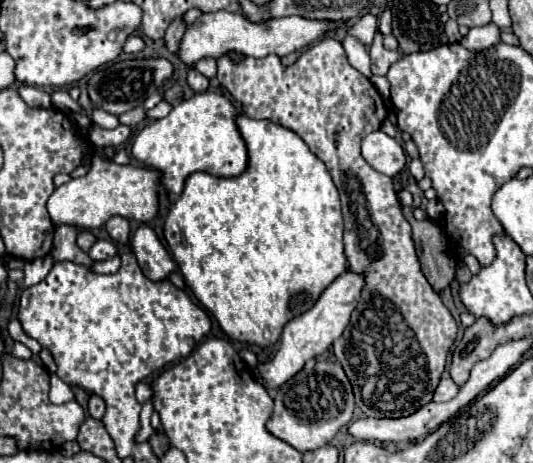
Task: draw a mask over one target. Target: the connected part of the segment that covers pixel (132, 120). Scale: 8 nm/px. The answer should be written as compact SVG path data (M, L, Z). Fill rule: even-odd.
M133 108L133 110L125 112L125 114L121 114L119 122L127 124L127 126L137 126L143 118L145 118L145 110L143 108Z

